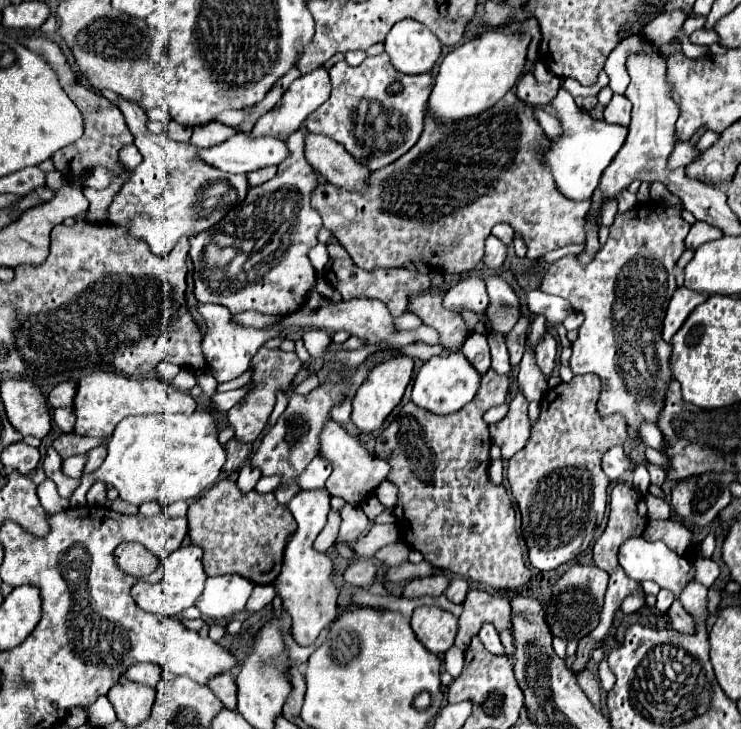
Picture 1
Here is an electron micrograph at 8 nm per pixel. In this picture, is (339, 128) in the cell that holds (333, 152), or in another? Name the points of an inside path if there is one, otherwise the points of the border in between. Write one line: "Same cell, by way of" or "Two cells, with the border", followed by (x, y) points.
Two cells, with the border (308, 132), (327, 135), (327, 137), (340, 143), (353, 156), (353, 159), (365, 165), (372, 172)

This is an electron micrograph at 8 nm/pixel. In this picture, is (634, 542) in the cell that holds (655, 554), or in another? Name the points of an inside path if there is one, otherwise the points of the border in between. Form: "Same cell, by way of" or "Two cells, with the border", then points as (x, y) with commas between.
Same cell, by way of (644, 553)

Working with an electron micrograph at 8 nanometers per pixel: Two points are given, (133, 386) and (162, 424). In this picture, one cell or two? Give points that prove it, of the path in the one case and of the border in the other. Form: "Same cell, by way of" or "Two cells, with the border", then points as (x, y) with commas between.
Two cells, with the border (105, 441), (110, 440), (113, 431), (125, 417), (159, 413), (191, 414), (198, 408)

